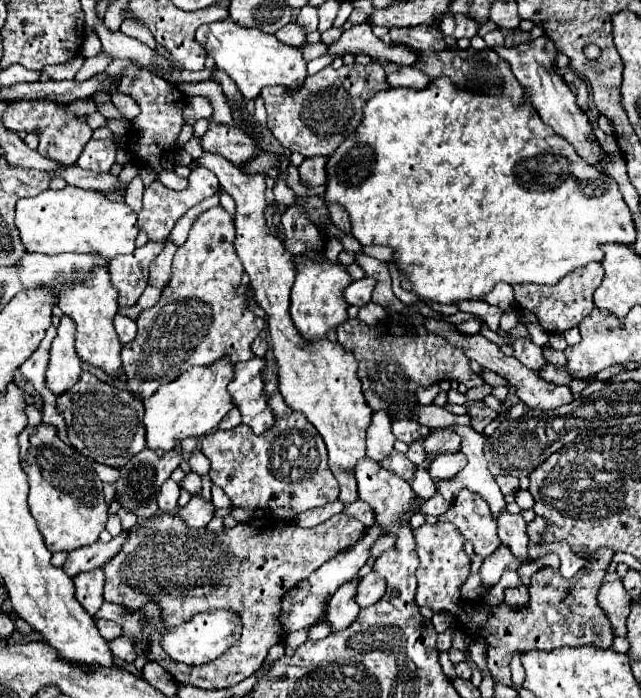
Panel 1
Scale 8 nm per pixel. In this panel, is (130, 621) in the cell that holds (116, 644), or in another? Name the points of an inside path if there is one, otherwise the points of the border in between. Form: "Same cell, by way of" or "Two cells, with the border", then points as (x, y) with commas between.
Two cells, with the border (123, 635), (126, 635), (136, 644), (133, 647), (133, 651), (135, 651), (137, 656), (134, 663)

